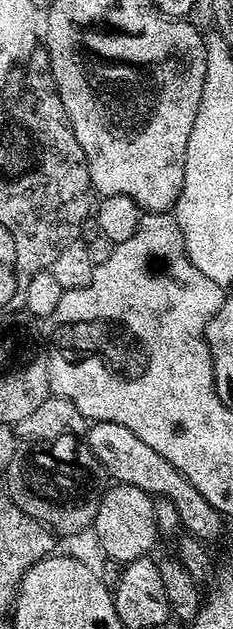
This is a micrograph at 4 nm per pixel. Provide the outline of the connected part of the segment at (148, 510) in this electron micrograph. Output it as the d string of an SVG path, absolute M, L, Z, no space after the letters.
M112 484L101 499L101 507L97 507L94 533L107 556L105 558L112 562L126 563L148 556L155 545L155 537L160 536L155 518L155 498L150 493L141 491L141 487Z

